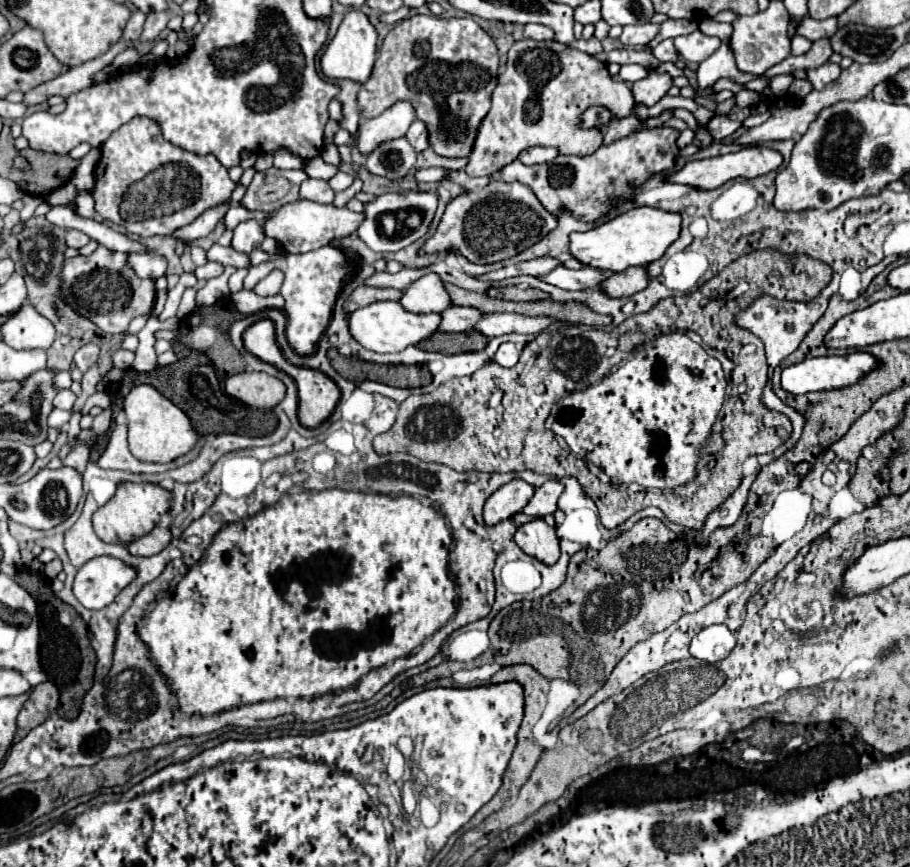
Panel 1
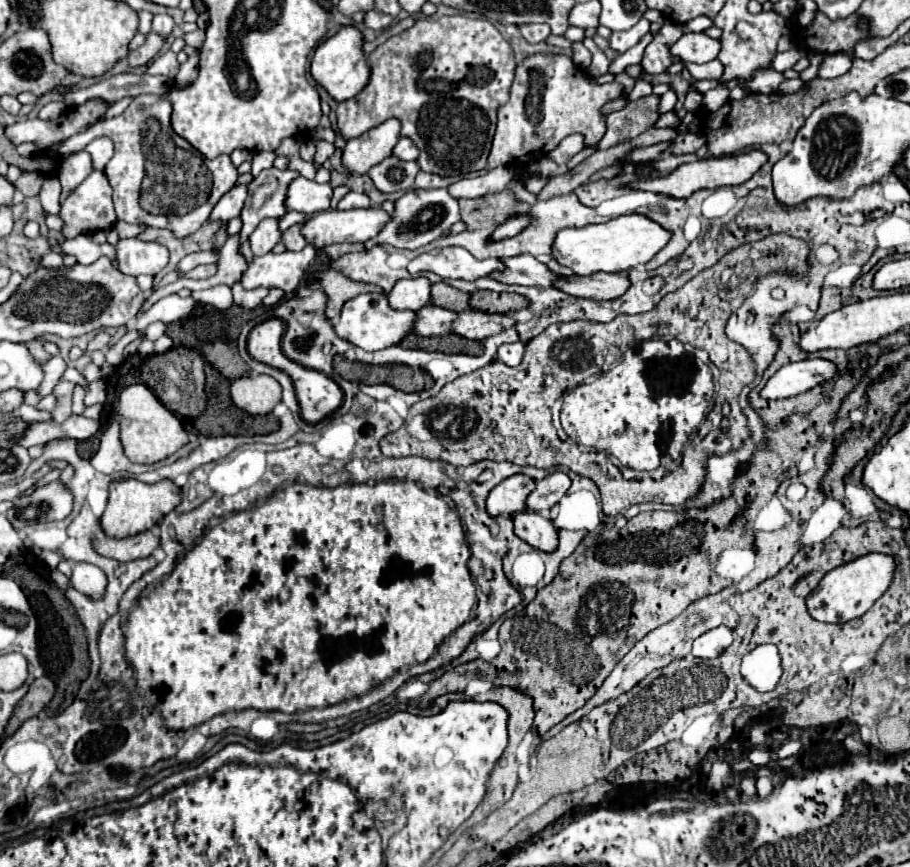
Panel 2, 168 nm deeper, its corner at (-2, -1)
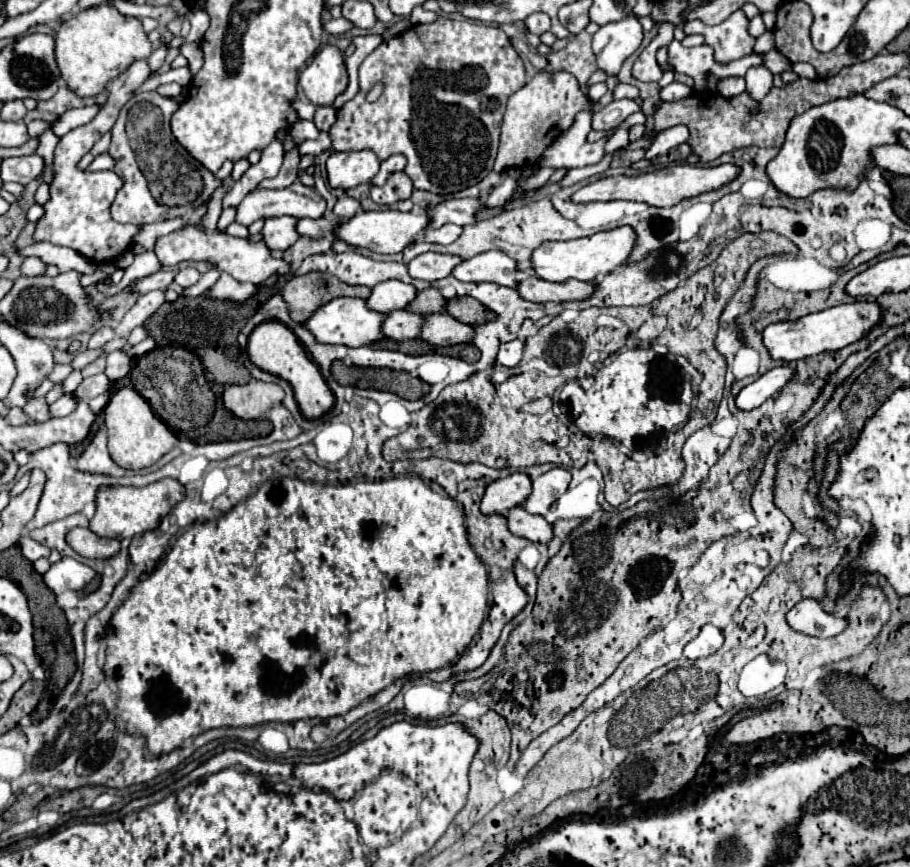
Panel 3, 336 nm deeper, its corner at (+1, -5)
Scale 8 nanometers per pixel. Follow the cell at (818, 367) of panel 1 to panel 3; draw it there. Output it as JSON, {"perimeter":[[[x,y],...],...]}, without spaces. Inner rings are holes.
{"perimeter":[[[785,366],[773,368],[773,370],[765,372],[763,376],[759,376],[755,382],[741,388],[741,392],[735,396],[735,406],[739,410],[753,410],[753,408],[761,406],[767,398],[777,394],[791,378],[793,378],[791,368],[785,368]]]}

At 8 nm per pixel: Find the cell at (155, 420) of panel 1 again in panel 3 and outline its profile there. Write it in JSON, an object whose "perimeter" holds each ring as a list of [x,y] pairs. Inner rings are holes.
{"perimeter":[[[121,388],[111,396],[109,404],[103,410],[103,422],[107,426],[109,454],[115,464],[127,470],[143,470],[153,466],[163,454],[167,454],[177,444],[177,438],[171,434],[165,422],[161,422],[153,414],[147,400],[133,388]]]}

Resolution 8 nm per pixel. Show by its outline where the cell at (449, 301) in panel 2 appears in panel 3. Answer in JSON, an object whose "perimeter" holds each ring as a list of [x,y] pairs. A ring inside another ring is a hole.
{"perimeter":[[[427,288],[423,292],[419,292],[415,296],[415,300],[407,306],[407,310],[415,312],[415,314],[433,314],[433,312],[443,312],[445,308],[445,298],[441,296],[441,292],[437,288]]]}

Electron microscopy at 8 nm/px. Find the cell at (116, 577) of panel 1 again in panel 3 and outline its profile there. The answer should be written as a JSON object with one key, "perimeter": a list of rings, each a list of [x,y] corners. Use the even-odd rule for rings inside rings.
{"perimeter":[[[63,556],[59,562],[51,564],[51,568],[43,574],[43,582],[55,594],[61,594],[69,588],[71,590],[81,590],[93,576],[95,576],[95,570],[91,566],[81,564],[75,558]]]}

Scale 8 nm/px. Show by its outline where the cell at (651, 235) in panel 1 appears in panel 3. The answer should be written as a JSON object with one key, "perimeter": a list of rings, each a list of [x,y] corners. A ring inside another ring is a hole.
{"perimeter":[[[631,226],[613,228],[607,232],[597,232],[587,238],[577,240],[565,240],[565,242],[545,242],[531,254],[531,264],[541,280],[549,282],[565,282],[569,278],[575,280],[595,280],[599,274],[609,274],[617,266],[627,262],[627,256],[631,254],[635,244],[635,232]]]}

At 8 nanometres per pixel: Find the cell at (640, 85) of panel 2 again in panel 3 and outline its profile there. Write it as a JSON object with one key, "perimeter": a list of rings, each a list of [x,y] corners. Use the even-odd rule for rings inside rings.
{"perimeter":[[[617,84],[613,88],[613,100],[621,100],[621,98],[637,98],[639,96],[639,90],[631,84]]]}

